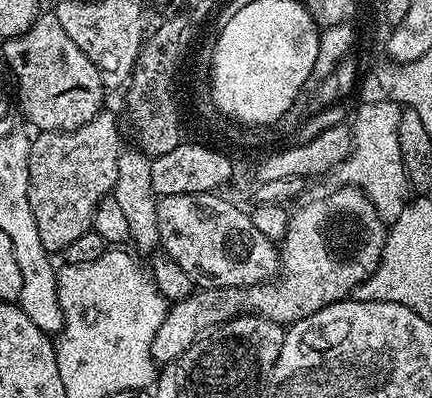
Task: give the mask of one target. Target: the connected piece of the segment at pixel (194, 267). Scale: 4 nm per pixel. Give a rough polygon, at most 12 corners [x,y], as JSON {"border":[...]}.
{"border":[[221,195],[157,203],[194,286],[264,285],[278,246]]}

